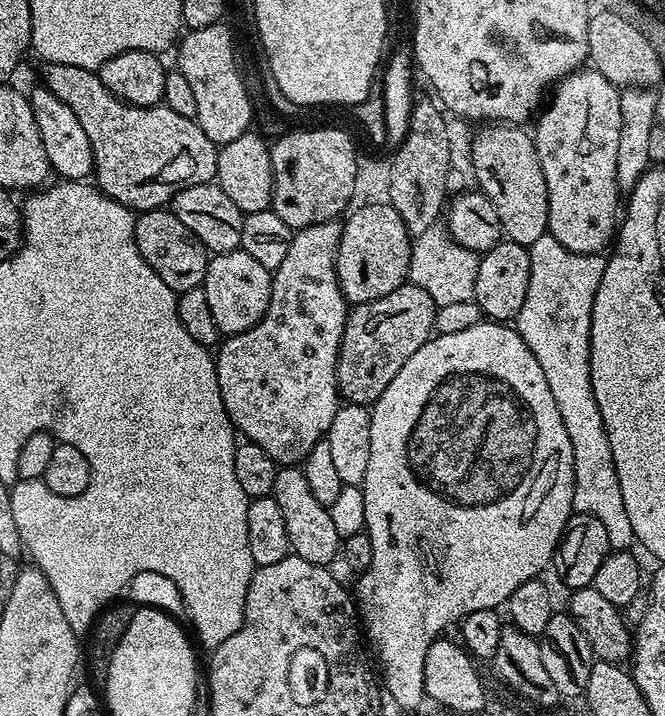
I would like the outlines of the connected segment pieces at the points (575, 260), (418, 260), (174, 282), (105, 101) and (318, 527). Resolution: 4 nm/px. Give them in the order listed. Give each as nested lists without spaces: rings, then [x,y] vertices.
[[[547,234],[538,238],[538,242],[527,245],[527,250],[530,254],[530,287],[526,289],[526,302],[522,302],[522,310],[515,318],[514,327],[526,346],[530,346],[530,354],[538,358],[538,366],[542,366],[542,374],[546,374],[546,382],[550,385],[550,394],[554,394],[554,402],[558,405],[558,414],[562,414],[562,426],[566,426],[566,434],[570,434],[570,446],[574,446],[572,507],[576,512],[598,518],[598,522],[606,526],[613,550],[631,549],[636,535],[626,515],[626,502],[622,502],[622,486],[618,486],[618,470],[614,466],[610,438],[602,422],[602,410],[598,410],[598,402],[594,402],[590,382],[590,322],[594,294],[598,294],[598,286],[602,282],[605,257],[600,254],[574,254],[574,250],[566,250],[566,246],[558,244],[553,236]]]
[[[433,226],[426,230],[426,234],[415,237],[412,245],[408,280],[417,284],[433,298],[437,306],[450,306],[454,302],[466,302],[474,297],[474,282],[478,282],[478,266],[480,256],[475,252],[466,250],[457,240],[453,240],[452,233],[444,226]]]
[[[151,208],[144,210],[149,210],[149,212],[139,213],[136,216],[136,225],[134,226],[134,238],[142,258],[150,266],[150,270],[154,270],[154,274],[158,274],[158,278],[162,278],[162,282],[166,282],[166,286],[173,288],[177,294],[191,288],[201,287],[204,283],[204,275],[208,269],[208,261],[210,259],[208,249],[204,247],[203,242],[194,233],[178,220],[171,210],[164,209],[163,212],[160,208]]]
[[[45,63],[43,67],[40,72],[41,78],[44,79],[41,80],[43,87],[47,88],[50,94],[54,94],[54,98],[66,102],[70,110],[74,110],[74,118],[78,118],[82,130],[86,130],[86,138],[90,138],[96,187],[113,196],[118,203],[129,206],[144,203],[147,205],[148,196],[162,195],[167,184],[170,189],[177,190],[194,186],[196,183],[209,182],[215,177],[218,145],[206,138],[195,119],[183,117],[163,102],[149,108],[126,104],[101,82],[93,69],[50,63]]]
[[[280,466],[276,469],[271,496],[278,502],[278,510],[282,510],[282,518],[286,521],[289,549],[298,558],[306,558],[306,562],[331,565],[332,559],[342,552],[342,537],[334,528],[329,508],[322,506],[310,491],[306,483],[306,474],[300,466]]]

